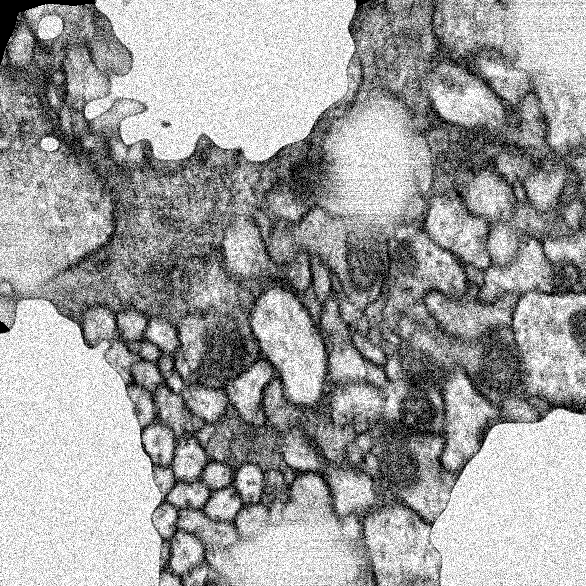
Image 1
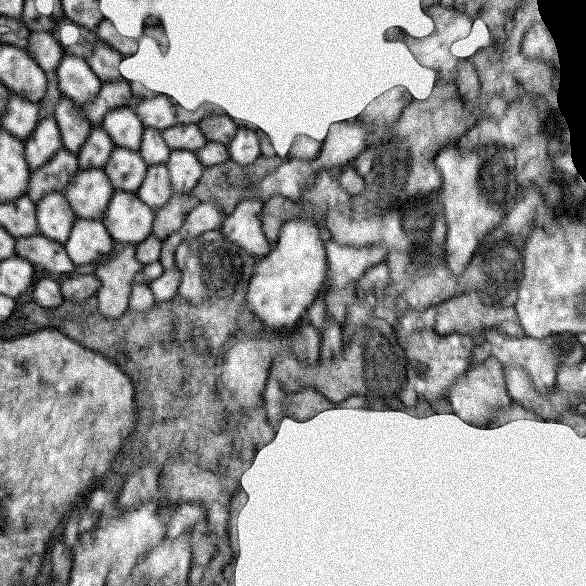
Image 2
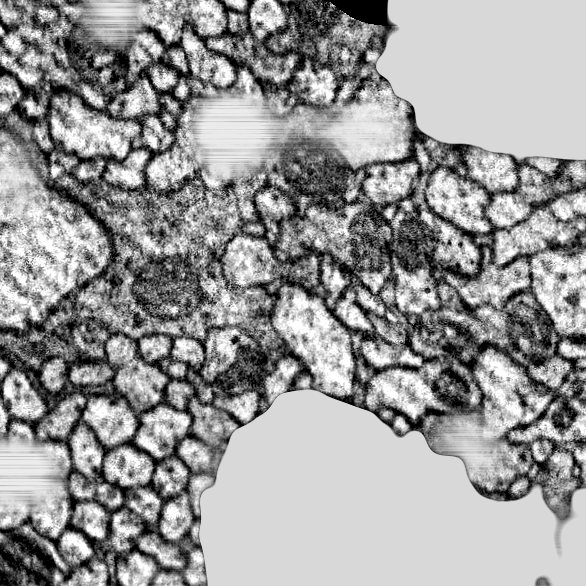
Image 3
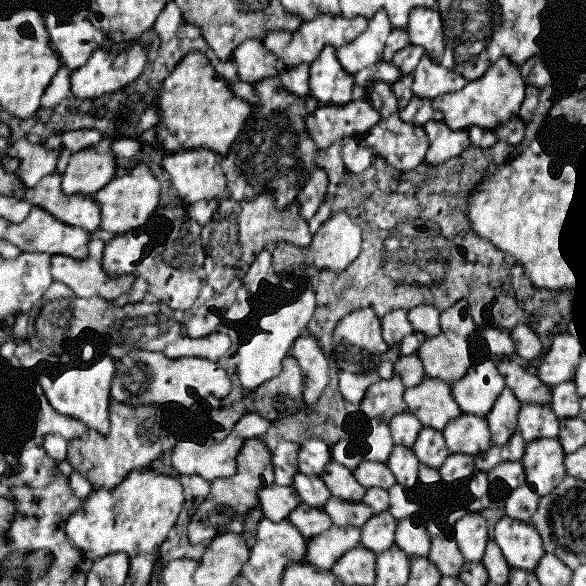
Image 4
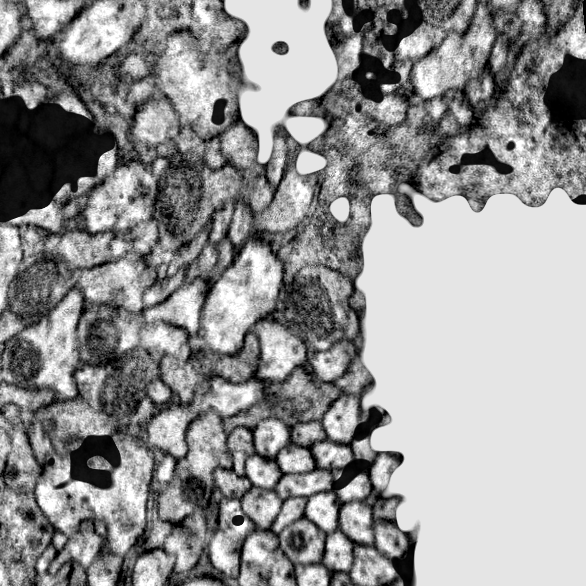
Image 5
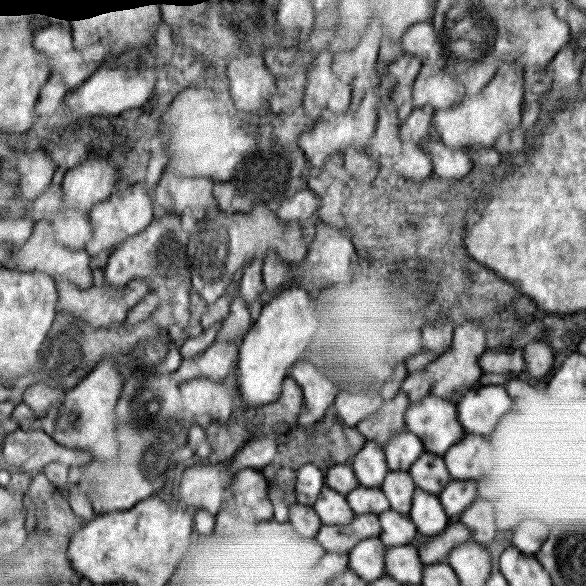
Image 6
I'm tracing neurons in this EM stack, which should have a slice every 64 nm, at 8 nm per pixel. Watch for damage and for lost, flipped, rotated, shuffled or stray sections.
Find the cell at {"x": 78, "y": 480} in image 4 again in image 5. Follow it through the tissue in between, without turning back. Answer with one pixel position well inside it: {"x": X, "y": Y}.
{"x": 39, "y": 438}

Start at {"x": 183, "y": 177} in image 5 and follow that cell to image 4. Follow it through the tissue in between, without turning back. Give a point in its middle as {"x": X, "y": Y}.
{"x": 234, "y": 240}

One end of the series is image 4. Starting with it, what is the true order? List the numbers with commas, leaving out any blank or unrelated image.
4, 3, 6, 1, 2, 5

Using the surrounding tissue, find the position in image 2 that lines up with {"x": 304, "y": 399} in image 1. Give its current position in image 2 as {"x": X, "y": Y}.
{"x": 301, "y": 223}

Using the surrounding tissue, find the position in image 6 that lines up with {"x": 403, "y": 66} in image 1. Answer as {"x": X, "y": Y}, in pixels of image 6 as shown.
{"x": 185, "y": 56}

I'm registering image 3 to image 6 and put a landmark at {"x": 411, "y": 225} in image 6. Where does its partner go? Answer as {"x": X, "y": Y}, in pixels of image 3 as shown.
{"x": 167, "y": 229}

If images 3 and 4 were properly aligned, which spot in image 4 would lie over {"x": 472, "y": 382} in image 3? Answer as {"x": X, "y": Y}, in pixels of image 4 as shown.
{"x": 117, "y": 367}

